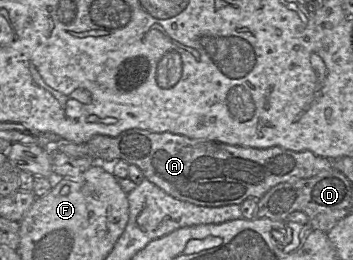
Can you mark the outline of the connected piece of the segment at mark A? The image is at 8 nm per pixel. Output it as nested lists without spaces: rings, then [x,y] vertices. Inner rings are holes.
[[[139,128],[126,130],[116,137],[98,134],[87,143],[95,153],[96,163],[111,165],[116,160],[124,160],[139,167],[146,179],[172,197],[205,207],[240,205],[248,198],[260,199],[280,183],[316,176],[333,169],[334,164],[311,151],[235,146]]]

